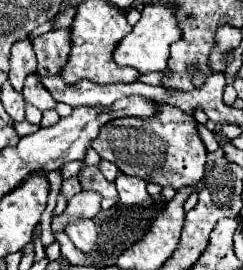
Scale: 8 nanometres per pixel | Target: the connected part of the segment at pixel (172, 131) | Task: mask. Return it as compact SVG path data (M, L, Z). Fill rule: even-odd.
M160 105L156 115L144 117L122 117L112 119L106 127L100 129L92 149L102 157L112 161L122 173L136 175L144 181L154 181L158 185L172 185L180 189L184 185L194 185L204 175L206 147L196 131L196 121L192 115L186 115L178 107Z

